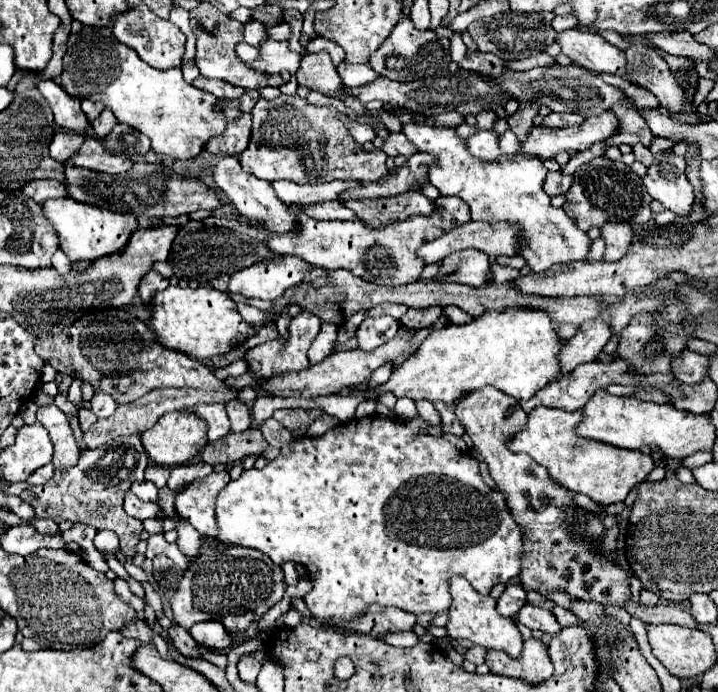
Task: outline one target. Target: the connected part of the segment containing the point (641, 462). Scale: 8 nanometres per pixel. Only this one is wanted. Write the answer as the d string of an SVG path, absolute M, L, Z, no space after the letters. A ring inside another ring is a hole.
M535 407L529 413L525 429L517 431L507 447L515 453L527 453L539 465L547 467L553 481L567 487L569 491L585 493L593 501L601 505L625 501L627 493L637 487L655 467L651 455L643 455L641 451L617 449L605 443L595 443L591 439L579 439L573 431L579 421L579 411L563 411L551 407Z

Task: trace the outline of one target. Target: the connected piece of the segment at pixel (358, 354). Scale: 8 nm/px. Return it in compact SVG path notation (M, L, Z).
M435 325L429 327L413 327L413 329L401 329L401 333L397 337L393 337L391 341L379 345L377 349L371 351L363 351L363 349L353 349L353 351L345 351L345 353L331 353L325 361L321 361L319 365L313 365L305 371L299 373L287 373L281 377L275 377L271 383L261 383L261 387L277 397L317 397L317 395L329 395L329 393L339 393L343 391L343 387L355 387L359 383L365 383L371 373L381 367L383 363L395 363L395 359L403 353L411 353L413 351L413 339L417 333L427 331L431 333L435 329Z

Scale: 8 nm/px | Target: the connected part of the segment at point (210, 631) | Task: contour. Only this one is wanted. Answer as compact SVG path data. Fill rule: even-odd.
M219 621L195 623L189 629L189 633L197 643L203 643L211 649L229 649L233 643L233 637L227 631L223 631L223 625Z

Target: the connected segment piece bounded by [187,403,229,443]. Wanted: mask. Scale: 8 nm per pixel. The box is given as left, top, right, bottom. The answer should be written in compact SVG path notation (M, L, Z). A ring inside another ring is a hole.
M201 403L201 405L189 407L187 411L201 417L207 423L207 441L209 443L213 443L229 433L229 419L227 419L223 403L213 403L213 405Z

